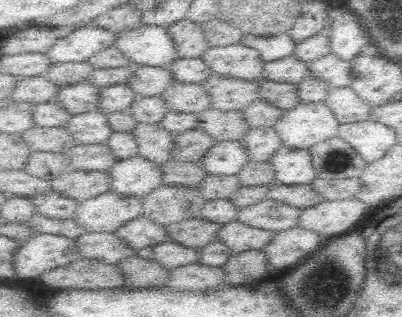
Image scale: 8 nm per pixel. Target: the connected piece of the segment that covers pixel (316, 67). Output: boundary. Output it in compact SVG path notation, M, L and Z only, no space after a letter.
M327 54L327 56L321 56L321 58L309 63L309 76L321 78L331 86L343 88L343 86L349 86L353 80L351 62L343 62L337 56Z

